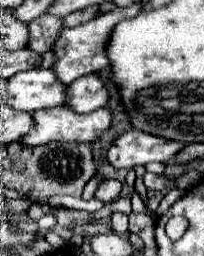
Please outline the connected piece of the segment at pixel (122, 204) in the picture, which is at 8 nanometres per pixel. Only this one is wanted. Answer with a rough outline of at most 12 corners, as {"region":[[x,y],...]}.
{"region":[[131,196],[120,197],[91,213],[92,224],[119,211],[132,212]]}

